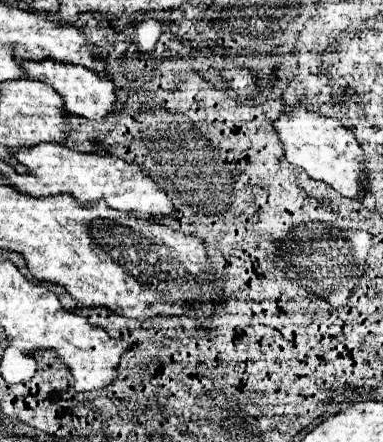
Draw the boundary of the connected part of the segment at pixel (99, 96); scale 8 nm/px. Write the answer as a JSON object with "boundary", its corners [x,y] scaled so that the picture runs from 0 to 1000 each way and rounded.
{"boundary":[[[131,133],[99,138],[99,143],[63,138],[57,152],[63,152],[63,161],[78,179],[131,188],[167,219],[172,251],[188,256],[188,260],[209,260],[209,265],[225,265],[225,269],[240,269],[240,274],[261,274],[282,256],[298,251],[298,238],[303,238],[308,219],[303,219],[303,197],[282,174],[266,174],[266,170],[256,170],[256,165],[225,156],[225,152],[162,147],[162,143],[141,143]]]}

